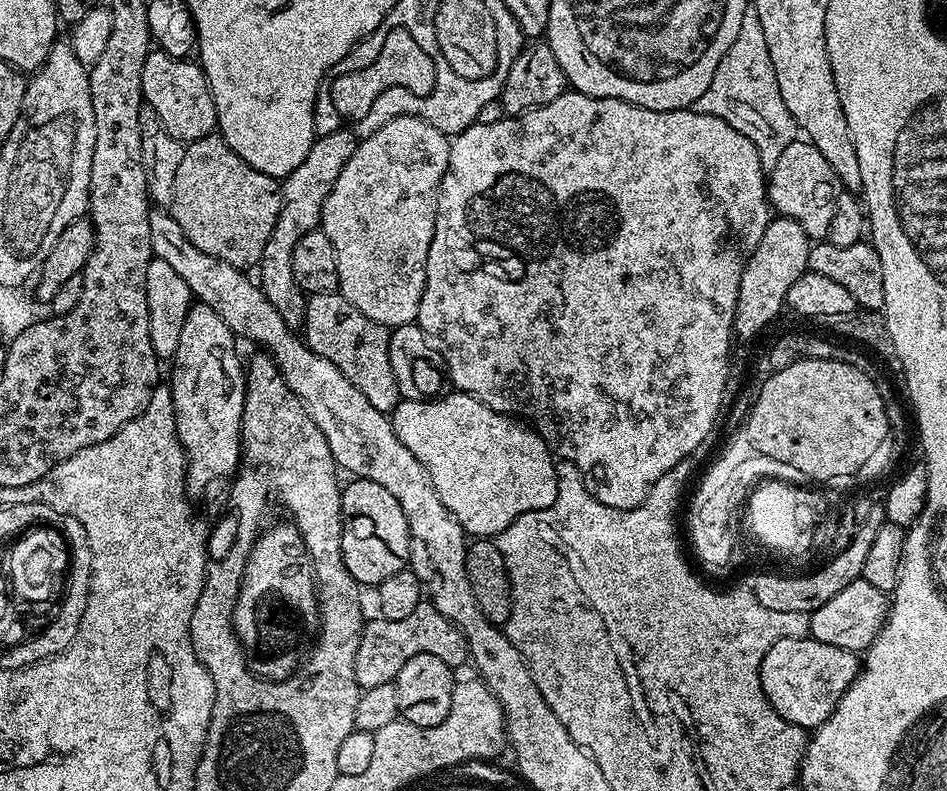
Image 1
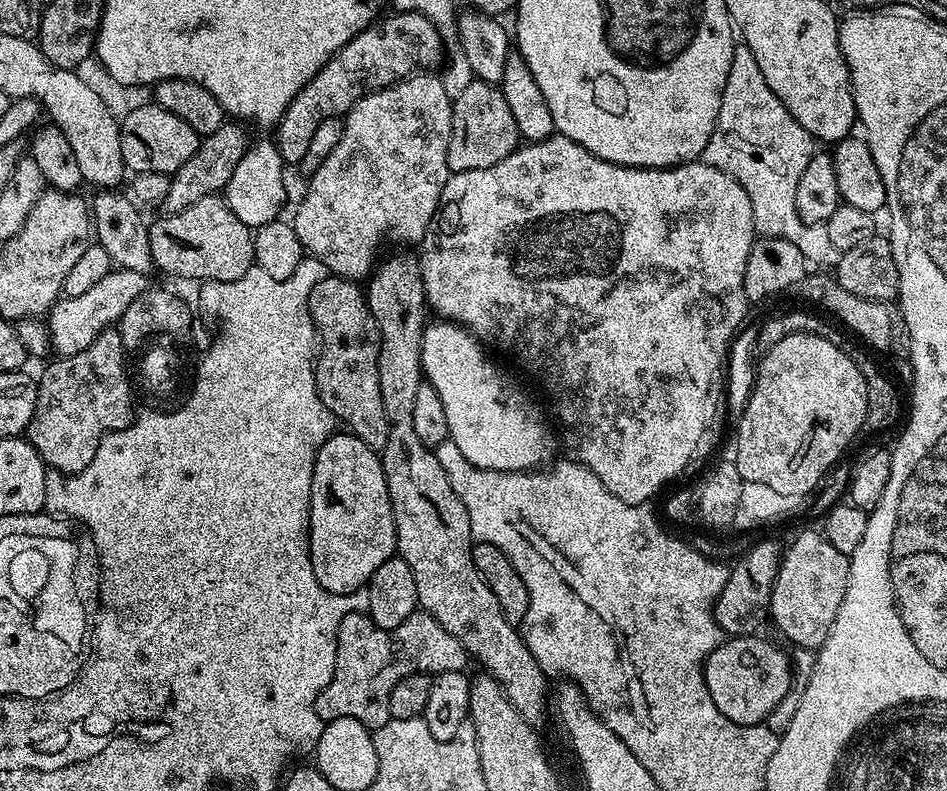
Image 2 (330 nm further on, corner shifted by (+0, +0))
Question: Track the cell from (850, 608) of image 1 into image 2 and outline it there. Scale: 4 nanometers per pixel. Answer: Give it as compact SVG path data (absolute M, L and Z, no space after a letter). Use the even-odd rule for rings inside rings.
M819 531L798 533L792 545L783 549L772 587L770 620L790 643L796 644L792 646L816 650L826 642L846 594L848 561L849 557L834 550Z

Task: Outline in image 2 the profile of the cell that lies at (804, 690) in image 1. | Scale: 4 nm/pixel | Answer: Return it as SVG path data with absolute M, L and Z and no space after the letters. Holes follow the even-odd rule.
M763 635L734 636L725 639L713 650L704 661L704 681L710 690L710 698L714 698L714 706L730 718L730 722L739 724L764 724L767 716L788 696L794 681L794 665L789 653L783 652L776 644L763 640Z

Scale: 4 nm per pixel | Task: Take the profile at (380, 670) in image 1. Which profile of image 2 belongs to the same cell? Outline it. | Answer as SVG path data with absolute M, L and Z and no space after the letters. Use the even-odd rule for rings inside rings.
M417 610L402 626L380 628L367 614L351 612L342 618L336 639L334 674L318 694L316 713L321 721L354 718L369 730L375 730L390 717L390 690L410 674L426 672L464 672L470 664L468 651L426 611Z

